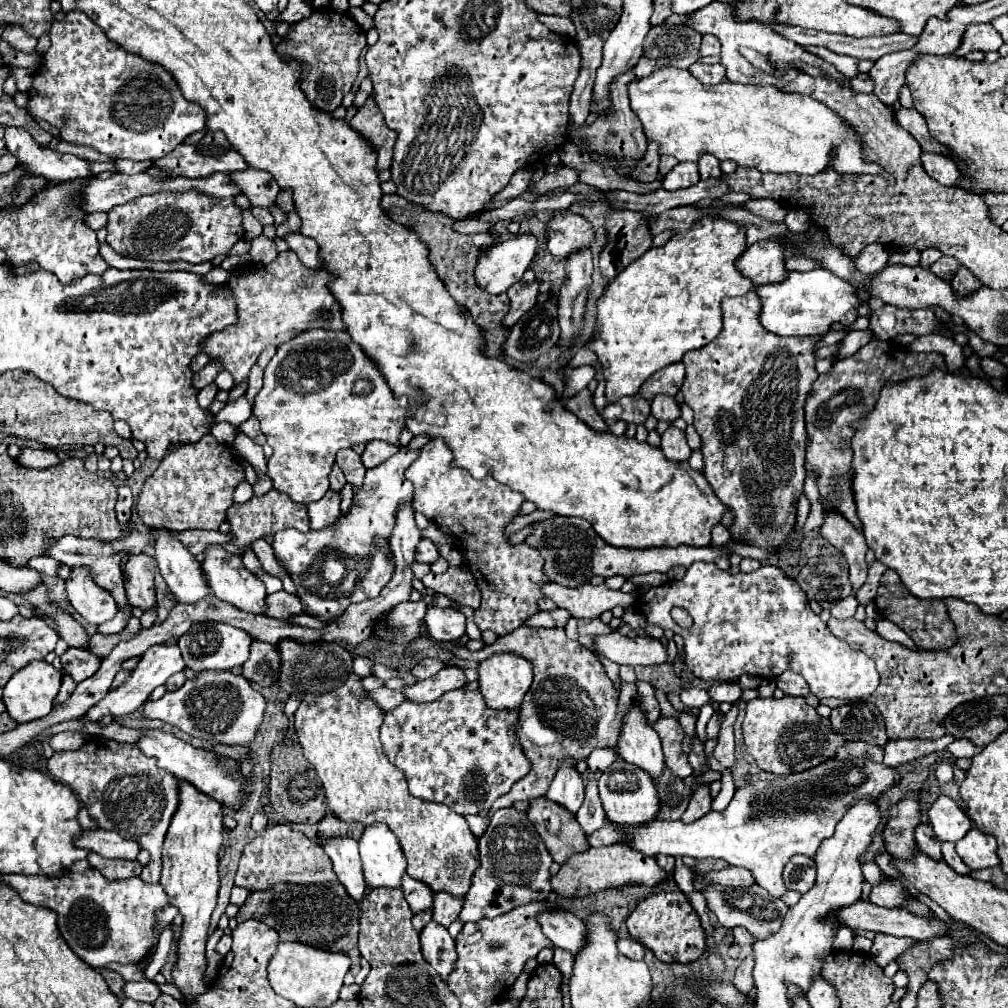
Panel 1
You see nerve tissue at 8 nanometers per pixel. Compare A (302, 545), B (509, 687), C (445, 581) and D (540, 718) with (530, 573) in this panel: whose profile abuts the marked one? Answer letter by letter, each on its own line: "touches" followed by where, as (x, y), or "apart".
A: touches (410, 480)
B: apart
C: touches (476, 583)
D: touches (511, 631)

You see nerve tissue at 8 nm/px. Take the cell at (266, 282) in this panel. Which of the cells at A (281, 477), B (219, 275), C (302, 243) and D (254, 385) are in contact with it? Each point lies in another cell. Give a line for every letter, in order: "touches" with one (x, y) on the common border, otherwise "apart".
A: touches (310, 330)
B: touches (226, 280)
C: touches (301, 261)
D: touches (251, 369)

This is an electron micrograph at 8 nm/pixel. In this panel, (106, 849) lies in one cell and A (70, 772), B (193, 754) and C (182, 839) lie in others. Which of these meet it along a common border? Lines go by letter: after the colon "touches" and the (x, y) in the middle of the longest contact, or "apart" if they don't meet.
A: touches (121, 836)
B: apart
C: apart

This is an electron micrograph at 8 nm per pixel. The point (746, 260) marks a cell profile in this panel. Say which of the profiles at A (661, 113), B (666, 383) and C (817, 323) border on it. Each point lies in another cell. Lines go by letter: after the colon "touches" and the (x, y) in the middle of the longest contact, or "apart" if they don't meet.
A: apart
B: apart
C: touches (773, 282)

